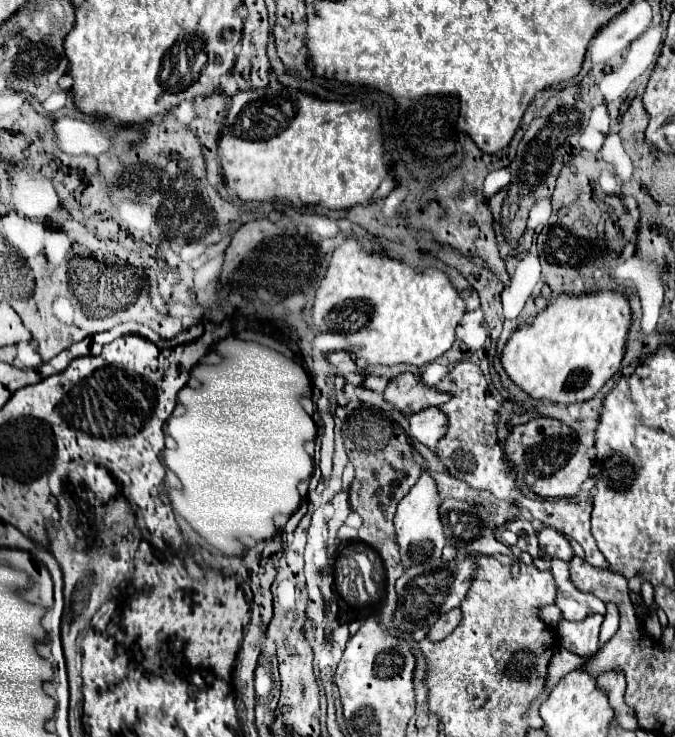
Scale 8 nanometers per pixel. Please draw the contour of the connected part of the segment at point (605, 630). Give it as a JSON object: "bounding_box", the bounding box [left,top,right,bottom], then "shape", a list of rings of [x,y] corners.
{"bounding_box":[601,603,619,646],"shape":[[[612,603],[606,604],[606,614],[601,625],[601,646],[617,632],[619,627],[619,611]]]}

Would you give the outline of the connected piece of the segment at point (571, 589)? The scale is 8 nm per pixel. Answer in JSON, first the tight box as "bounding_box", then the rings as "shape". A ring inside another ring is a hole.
{"bounding_box":[551,560,605,620],"shape":[[[551,560],[553,562],[553,578],[557,584],[557,600],[555,606],[561,610],[561,620],[579,620],[583,616],[593,616],[593,614],[605,614],[605,604],[591,596],[579,592],[571,580],[569,580],[569,564],[561,560]]]}

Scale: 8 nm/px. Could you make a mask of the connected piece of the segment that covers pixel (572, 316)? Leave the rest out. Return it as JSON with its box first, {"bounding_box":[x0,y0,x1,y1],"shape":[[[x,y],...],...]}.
{"bounding_box":[501,292,631,404],"shape":[[[599,292],[555,298],[533,322],[515,330],[501,352],[509,380],[533,400],[575,404],[593,398],[621,368],[631,310],[623,294]]]}

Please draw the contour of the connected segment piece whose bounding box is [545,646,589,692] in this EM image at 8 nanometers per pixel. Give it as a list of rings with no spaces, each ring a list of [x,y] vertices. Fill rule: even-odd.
[[[557,648],[553,658],[551,658],[551,664],[549,664],[549,670],[547,670],[547,678],[545,678],[545,692],[551,692],[555,688],[555,684],[565,676],[569,674],[571,670],[575,670],[579,664],[585,664],[589,658],[581,658],[581,656],[573,656],[571,652],[567,652],[565,648]]]

